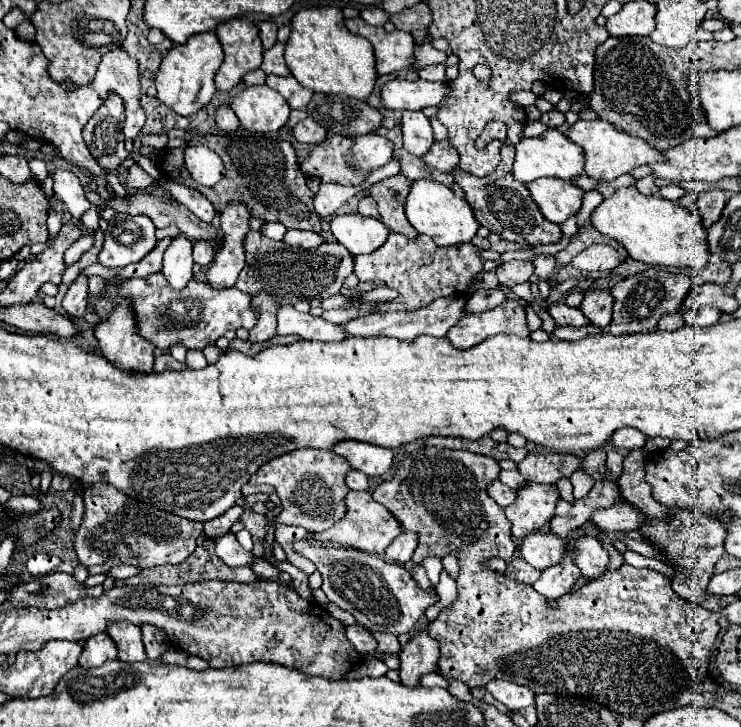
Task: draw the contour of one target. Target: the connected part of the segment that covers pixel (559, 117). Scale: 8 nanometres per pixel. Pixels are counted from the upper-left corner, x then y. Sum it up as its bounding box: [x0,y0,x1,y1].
[542,109,564,127]

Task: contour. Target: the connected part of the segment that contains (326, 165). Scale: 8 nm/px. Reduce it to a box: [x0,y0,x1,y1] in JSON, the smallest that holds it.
[302,135,392,185]

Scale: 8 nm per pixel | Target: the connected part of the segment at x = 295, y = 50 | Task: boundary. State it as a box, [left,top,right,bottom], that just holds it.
[286,7,378,101]

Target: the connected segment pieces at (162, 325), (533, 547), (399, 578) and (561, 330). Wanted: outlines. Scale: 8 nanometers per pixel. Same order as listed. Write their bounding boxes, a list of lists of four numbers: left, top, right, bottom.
[[92,273,256,353],[520,531,564,571],[292,539,438,635],[552,325,602,341]]

